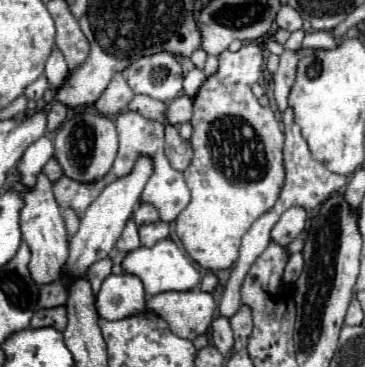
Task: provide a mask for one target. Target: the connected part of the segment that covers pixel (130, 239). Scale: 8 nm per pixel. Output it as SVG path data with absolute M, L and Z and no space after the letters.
M129 220L129 222L125 224L125 230L123 230L123 234L119 236L119 240L117 240L115 246L117 246L121 252L131 252L131 250L135 250L135 248L141 246L139 234L137 234L137 226L135 226L133 220Z

